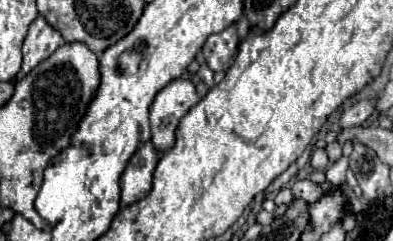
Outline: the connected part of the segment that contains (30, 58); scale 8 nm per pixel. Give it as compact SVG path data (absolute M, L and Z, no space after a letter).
M37 16L29 26L27 38L23 42L23 66L17 74L17 80L29 74L37 62L49 58L49 54L53 54L53 50L57 50L63 42L63 36L51 24L43 16Z

